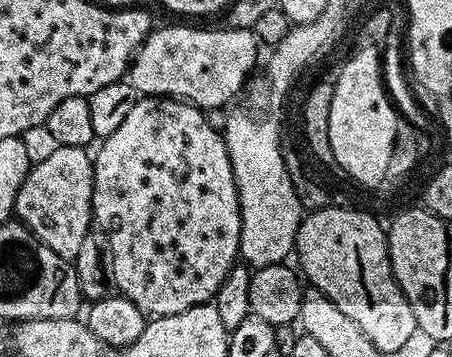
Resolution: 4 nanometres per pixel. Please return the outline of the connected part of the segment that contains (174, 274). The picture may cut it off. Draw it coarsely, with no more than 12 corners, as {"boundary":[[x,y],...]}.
{"boundary":[[138,98],[93,155],[111,283],[146,316],[239,259],[222,132]]}

